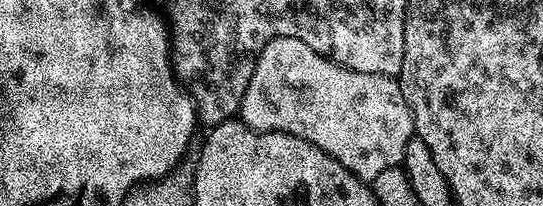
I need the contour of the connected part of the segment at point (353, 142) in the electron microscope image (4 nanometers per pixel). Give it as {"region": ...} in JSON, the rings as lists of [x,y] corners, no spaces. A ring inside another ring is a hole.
{"region":[[[273,38],[265,48],[258,53],[258,63],[252,72],[252,80],[244,92],[242,109],[240,111],[241,121],[245,122],[252,130],[275,130],[278,134],[291,134],[300,140],[312,143],[316,148],[328,152],[330,156],[337,160],[348,172],[352,172],[361,182],[373,183],[380,172],[384,172],[393,166],[401,166],[410,139],[415,137],[414,118],[410,115],[410,105],[406,103],[406,98],[402,94],[402,87],[399,86],[397,77],[389,74],[369,74],[368,72],[356,72],[346,66],[339,66],[332,58],[325,58],[322,54],[315,52],[311,46],[304,44],[304,40],[299,38]]]}

